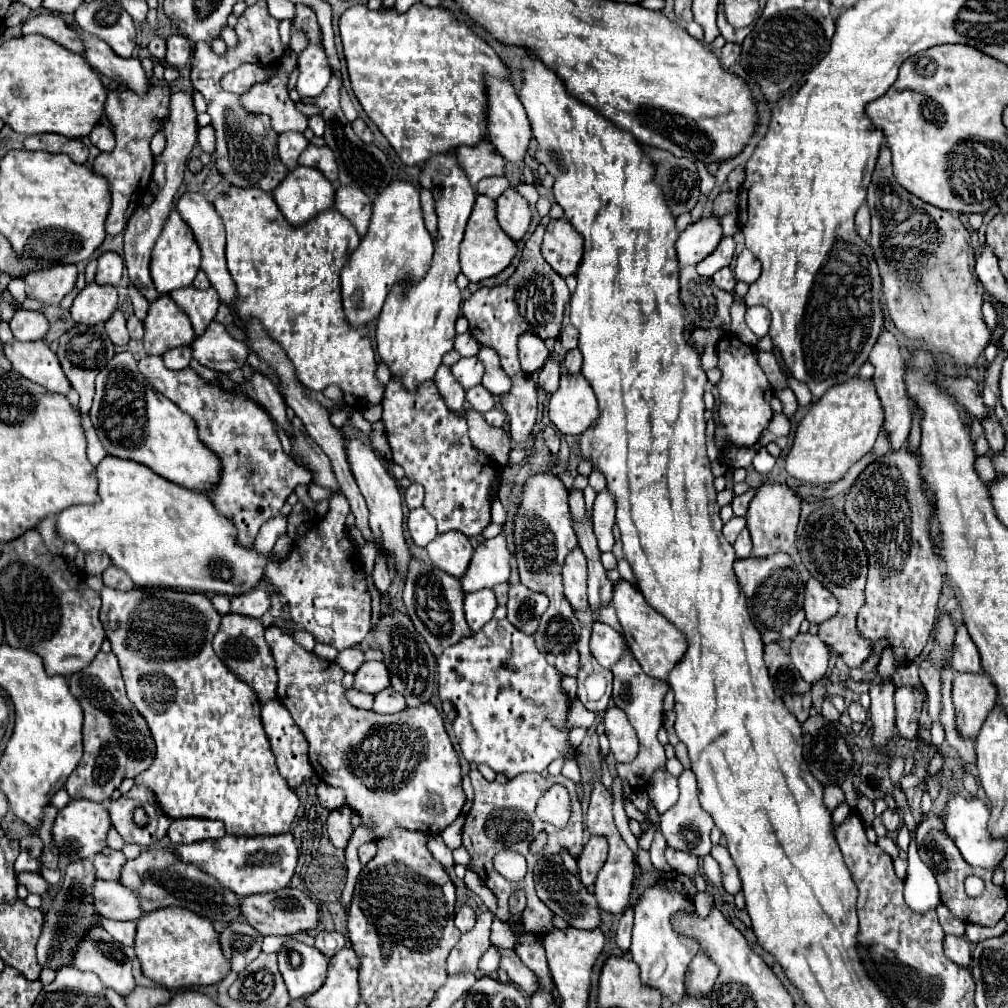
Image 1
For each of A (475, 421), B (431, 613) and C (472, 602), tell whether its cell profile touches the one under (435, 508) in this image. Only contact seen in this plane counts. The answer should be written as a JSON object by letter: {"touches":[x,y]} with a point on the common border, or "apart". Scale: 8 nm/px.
{"A":{"touches":[475,445]},"B":"apart","C":"apart"}

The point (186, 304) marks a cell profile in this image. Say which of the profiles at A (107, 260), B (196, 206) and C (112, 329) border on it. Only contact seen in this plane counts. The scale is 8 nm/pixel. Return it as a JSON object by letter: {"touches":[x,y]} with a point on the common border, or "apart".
{"A":"apart","B":{"touches":[217,293]},"C":"apart"}

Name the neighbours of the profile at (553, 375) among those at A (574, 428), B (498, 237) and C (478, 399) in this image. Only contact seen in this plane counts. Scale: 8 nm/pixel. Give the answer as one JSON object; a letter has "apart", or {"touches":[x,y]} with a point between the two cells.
{"A":{"touches":[558,382]},"B":"apart","C":"apart"}

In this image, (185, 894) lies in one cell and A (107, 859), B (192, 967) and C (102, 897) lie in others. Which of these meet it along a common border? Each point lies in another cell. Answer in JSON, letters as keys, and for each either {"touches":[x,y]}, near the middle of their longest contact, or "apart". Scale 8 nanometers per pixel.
{"A":{"touches":[121,870]},"B":{"touches":[181,908]},"C":{"touches":[134,893]}}

